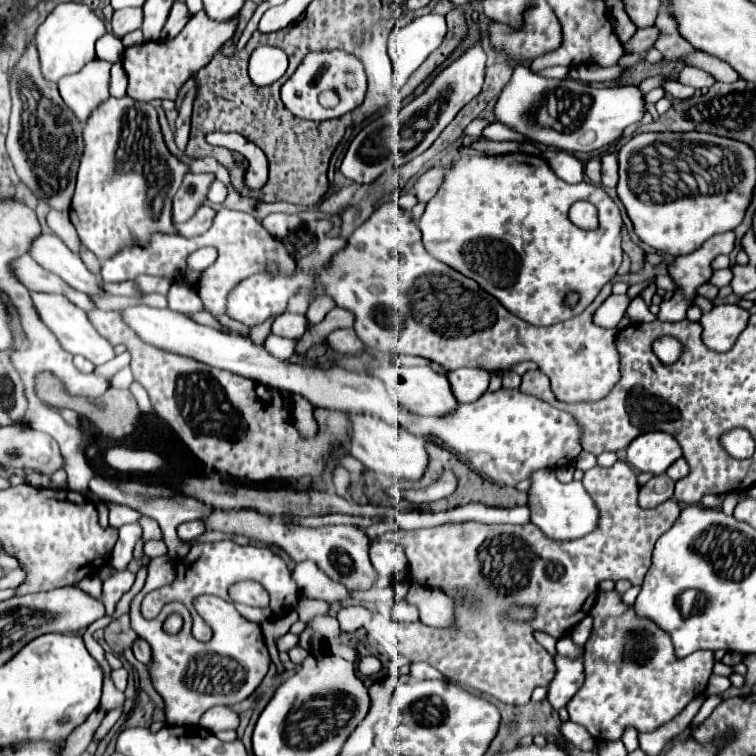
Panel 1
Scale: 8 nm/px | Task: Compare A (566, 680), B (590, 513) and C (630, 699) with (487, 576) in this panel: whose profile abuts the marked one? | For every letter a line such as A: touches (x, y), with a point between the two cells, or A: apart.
A: touches (554, 674)
B: touches (578, 538)
C: touches (594, 602)

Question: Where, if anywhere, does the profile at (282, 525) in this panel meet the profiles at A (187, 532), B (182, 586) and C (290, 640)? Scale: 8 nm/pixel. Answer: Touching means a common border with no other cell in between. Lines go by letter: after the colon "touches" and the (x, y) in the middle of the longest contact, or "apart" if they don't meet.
A: touches (206, 524)
B: touches (260, 543)
C: apart

